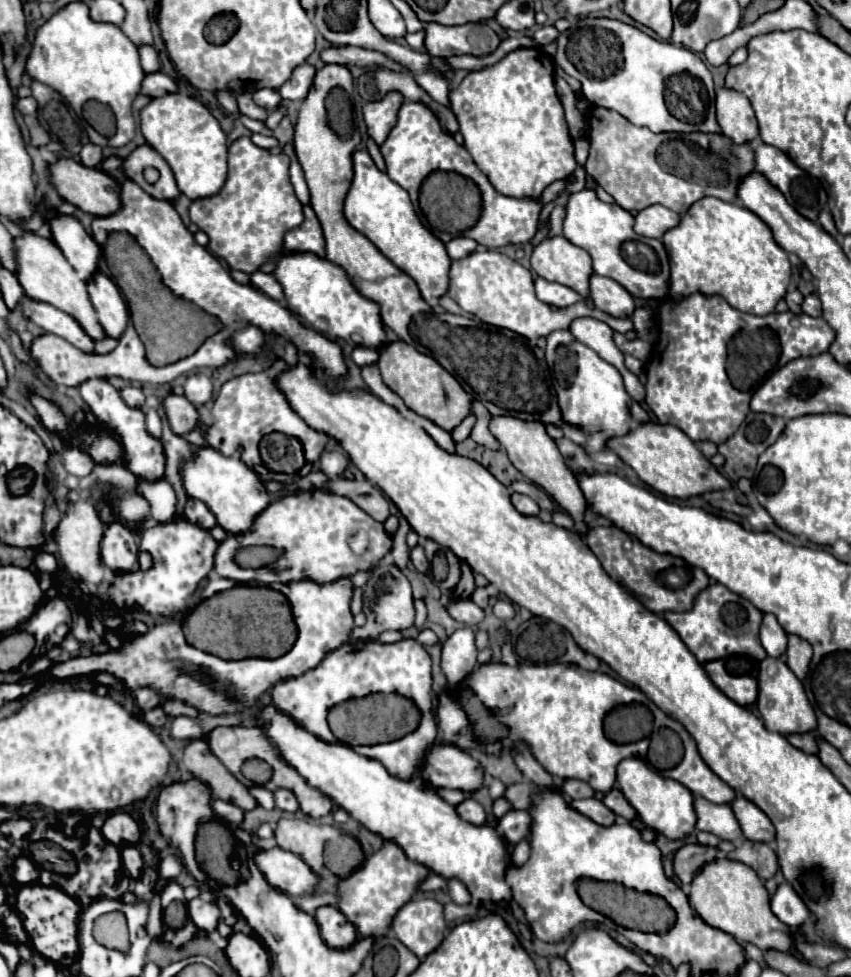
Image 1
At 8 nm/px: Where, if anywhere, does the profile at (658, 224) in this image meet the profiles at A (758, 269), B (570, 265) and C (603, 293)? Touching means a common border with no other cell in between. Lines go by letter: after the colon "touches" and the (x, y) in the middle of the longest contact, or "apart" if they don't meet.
A: touches (671, 228)
B: apart
C: apart

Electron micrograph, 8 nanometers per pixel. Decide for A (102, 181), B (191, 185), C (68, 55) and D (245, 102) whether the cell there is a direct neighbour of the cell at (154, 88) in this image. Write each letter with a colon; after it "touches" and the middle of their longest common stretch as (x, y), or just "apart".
A: apart
B: touches (164, 94)
C: touches (140, 83)
D: apart

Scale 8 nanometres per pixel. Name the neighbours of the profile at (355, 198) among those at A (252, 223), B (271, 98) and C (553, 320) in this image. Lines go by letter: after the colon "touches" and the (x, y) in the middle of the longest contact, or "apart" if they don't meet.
A: apart
B: apart
C: touches (448, 277)

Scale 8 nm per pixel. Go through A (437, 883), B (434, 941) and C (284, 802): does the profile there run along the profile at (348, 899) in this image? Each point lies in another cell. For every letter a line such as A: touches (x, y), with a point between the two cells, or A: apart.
A: touches (422, 881)
B: touches (400, 907)
C: apart

